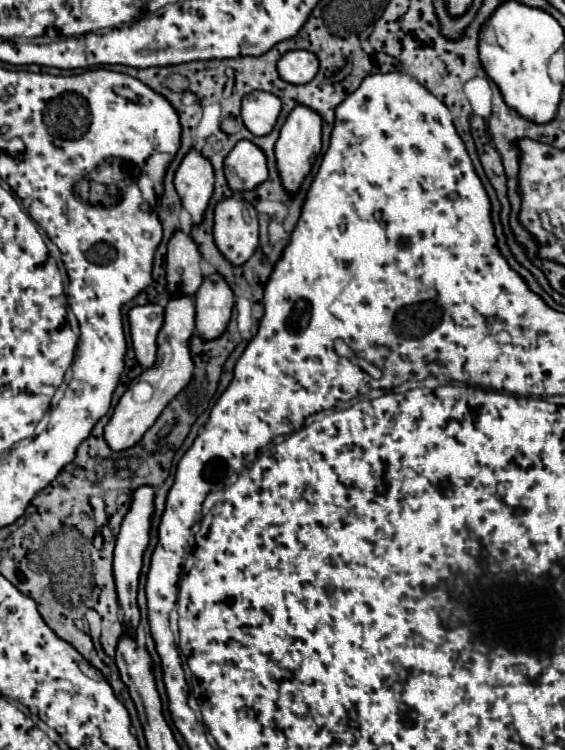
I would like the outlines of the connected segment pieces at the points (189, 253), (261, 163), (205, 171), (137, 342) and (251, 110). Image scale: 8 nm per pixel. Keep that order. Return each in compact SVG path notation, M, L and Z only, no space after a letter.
M176 230L168 242L166 254L166 278L170 294L196 294L200 282L204 280L200 272L200 260L200 250L196 242L190 238L190 234Z
M240 140L224 160L224 172L232 190L252 190L268 178L264 152L250 140Z
M192 148L176 170L174 186L182 206L192 214L192 220L200 222L214 190L214 170L210 160Z
M158 304L134 306L128 312L128 320L136 360L142 368L150 368L156 360L156 336L164 324L164 308Z
M254 90L242 98L242 120L254 136L266 136L274 128L282 102L278 96Z

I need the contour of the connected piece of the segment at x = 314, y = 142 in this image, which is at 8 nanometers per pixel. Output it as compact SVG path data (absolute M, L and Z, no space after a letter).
M296 106L292 114L286 118L280 138L276 142L276 162L280 176L284 178L284 186L288 186L290 192L296 192L304 180L304 176L310 172L316 156L320 154L320 136L322 136L322 118L308 106Z

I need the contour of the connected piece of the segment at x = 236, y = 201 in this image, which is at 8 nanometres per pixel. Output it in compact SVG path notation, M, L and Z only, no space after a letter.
M230 196L218 202L214 208L214 240L228 262L236 266L244 264L258 246L256 210L250 204L246 208L246 202L238 196Z

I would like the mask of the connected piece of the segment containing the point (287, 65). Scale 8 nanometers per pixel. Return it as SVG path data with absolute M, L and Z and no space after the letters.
M290 50L278 60L278 74L292 84L310 82L318 72L318 58L308 50Z

